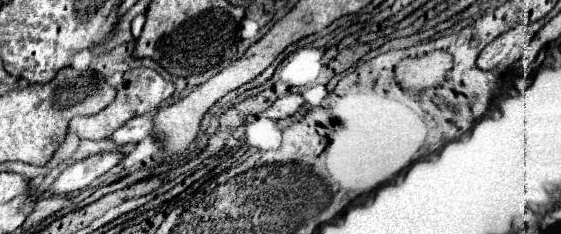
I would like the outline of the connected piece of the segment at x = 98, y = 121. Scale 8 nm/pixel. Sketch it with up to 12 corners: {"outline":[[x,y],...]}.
{"outline":[[147,67],[131,69],[117,97],[95,115],[73,117],[79,139],[107,139],[157,109],[175,85]]}

